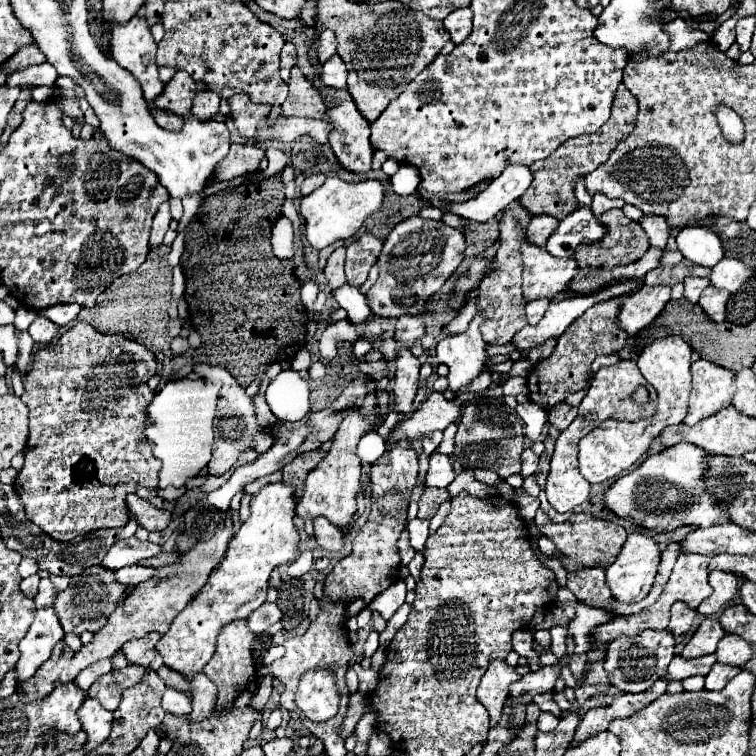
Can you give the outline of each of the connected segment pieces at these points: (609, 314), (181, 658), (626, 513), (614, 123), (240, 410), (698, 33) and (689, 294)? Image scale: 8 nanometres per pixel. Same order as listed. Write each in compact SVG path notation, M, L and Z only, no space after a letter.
M622 294L622 296L610 298L610 300L598 302L596 306L588 308L580 318L576 318L576 322L572 322L572 326L568 326L568 330L558 338L554 352L546 360L538 362L528 376L530 378L528 396L532 402L550 410L558 402L562 402L570 392L578 392L584 388L590 364L598 354L614 354L614 352L622 350L628 334L618 324L618 310L628 296L630 294Z
M268 484L252 498L250 518L242 522L238 534L230 540L220 566L212 570L200 594L196 594L196 598L174 618L170 630L158 640L156 650L162 654L166 666L186 676L200 672L216 650L220 628L228 622L248 618L248 614L266 600L270 572L278 564L294 562L300 554L300 534L292 522L294 512L296 500L290 484Z
M680 442L672 448L664 448L658 454L648 456L632 472L620 476L606 492L606 506L622 518L632 518L636 526L648 530L674 530L684 524L712 526L728 522L728 514L720 510L716 500L704 490L702 476L706 472L704 464L706 452L694 444Z
M620 86L616 90L616 98L612 104L612 116L608 122L592 135L582 135L569 138L560 144L548 158L538 160L530 166L532 170L532 186L526 190L526 194L520 196L520 204L530 212L530 214L550 214L558 220L568 216L578 208L578 200L574 198L574 182L578 176L586 176L592 172L596 166L608 160L610 152L616 146L616 140L628 136L636 124L636 112L638 112L638 100L626 90L626 86Z
M198 364L194 366L194 374L208 380L208 382L222 382L222 388L218 392L218 412L216 412L216 428L214 428L214 452L212 460L208 462L208 472L212 476L222 476L236 460L238 454L246 448L254 448L258 454L266 452L274 444L274 432L272 436L266 436L264 430L258 430L256 414L254 414L254 402L244 394L244 388L236 382L236 378L218 366L206 366Z
M676 18L672 22L666 22L664 24L664 32L670 36L670 46L668 50L670 52L676 52L676 50L686 50L698 42L704 42L704 40L710 40L712 36L702 32L702 30L692 30L688 28L688 24L682 20L682 18Z
M694 276L686 278L686 280L684 280L684 298L686 298L688 302L696 304L698 298L700 298L700 294L702 294L702 290L704 290L708 284L710 284L708 278L694 278Z

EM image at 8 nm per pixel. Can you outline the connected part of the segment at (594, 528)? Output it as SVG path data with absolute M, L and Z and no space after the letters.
M538 510L534 522L540 528L540 532L544 536L548 536L564 556L568 556L568 558L572 558L574 562L580 562L580 564L602 566L604 570L616 560L616 554L620 552L620 548L626 540L626 534L628 534L614 520L600 520L600 518L594 518L588 512L576 512L576 514L570 516L570 520L562 522L562 524L556 524L542 510Z

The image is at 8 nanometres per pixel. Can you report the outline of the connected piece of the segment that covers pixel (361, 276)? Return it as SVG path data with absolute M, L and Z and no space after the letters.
M372 234L360 236L346 248L346 278L350 286L362 286L368 278L368 270L376 262L382 250L382 240Z

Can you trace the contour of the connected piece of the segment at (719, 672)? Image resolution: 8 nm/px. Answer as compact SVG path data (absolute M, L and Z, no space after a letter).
M714 664L710 674L706 676L706 690L722 690L728 680L732 680L742 668L738 666L724 666L724 664Z

